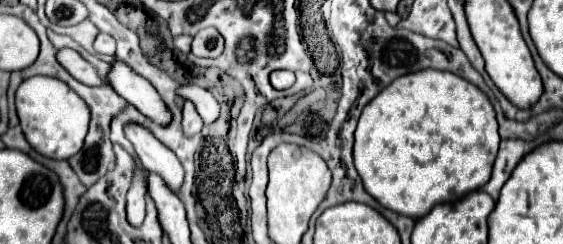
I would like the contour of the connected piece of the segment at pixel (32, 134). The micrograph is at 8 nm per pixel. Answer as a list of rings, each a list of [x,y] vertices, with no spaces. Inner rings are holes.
[[[30,77],[20,83],[16,91],[16,113],[22,133],[34,151],[48,159],[70,159],[82,149],[88,131],[88,105],[60,79]]]

